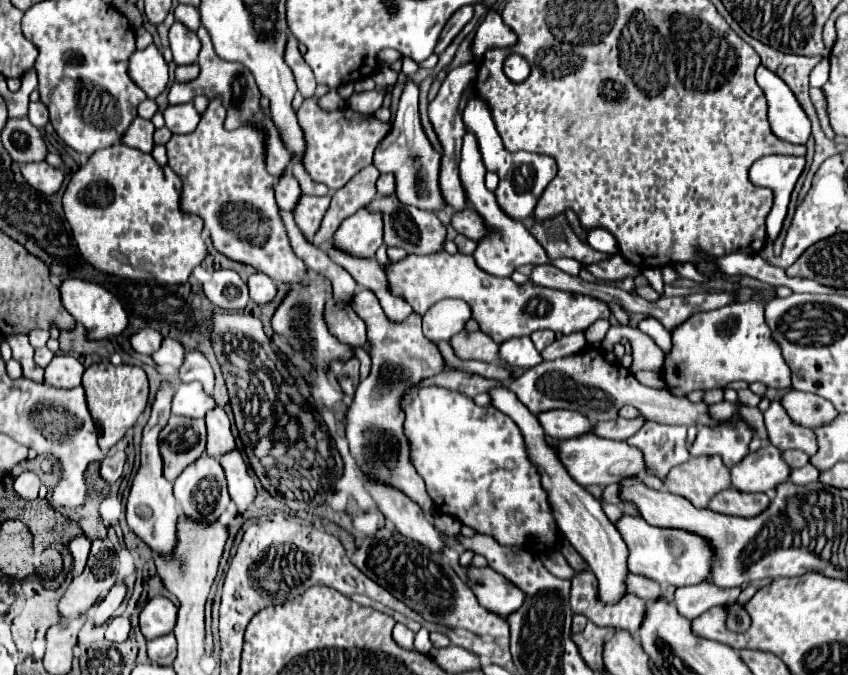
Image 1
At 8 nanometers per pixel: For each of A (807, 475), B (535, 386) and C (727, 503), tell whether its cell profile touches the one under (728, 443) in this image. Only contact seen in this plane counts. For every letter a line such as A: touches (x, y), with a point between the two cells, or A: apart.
A: apart
B: touches (709, 426)
C: apart

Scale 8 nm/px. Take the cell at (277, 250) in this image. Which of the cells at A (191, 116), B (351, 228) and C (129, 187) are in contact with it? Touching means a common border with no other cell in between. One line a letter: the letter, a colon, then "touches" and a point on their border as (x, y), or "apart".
A: touches (191, 131)
B: apart
C: touches (192, 213)

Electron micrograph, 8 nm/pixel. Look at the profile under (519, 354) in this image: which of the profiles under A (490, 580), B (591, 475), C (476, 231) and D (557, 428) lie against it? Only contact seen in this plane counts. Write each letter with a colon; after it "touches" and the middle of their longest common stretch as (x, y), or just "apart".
A: apart
B: apart
C: apart
D: apart

